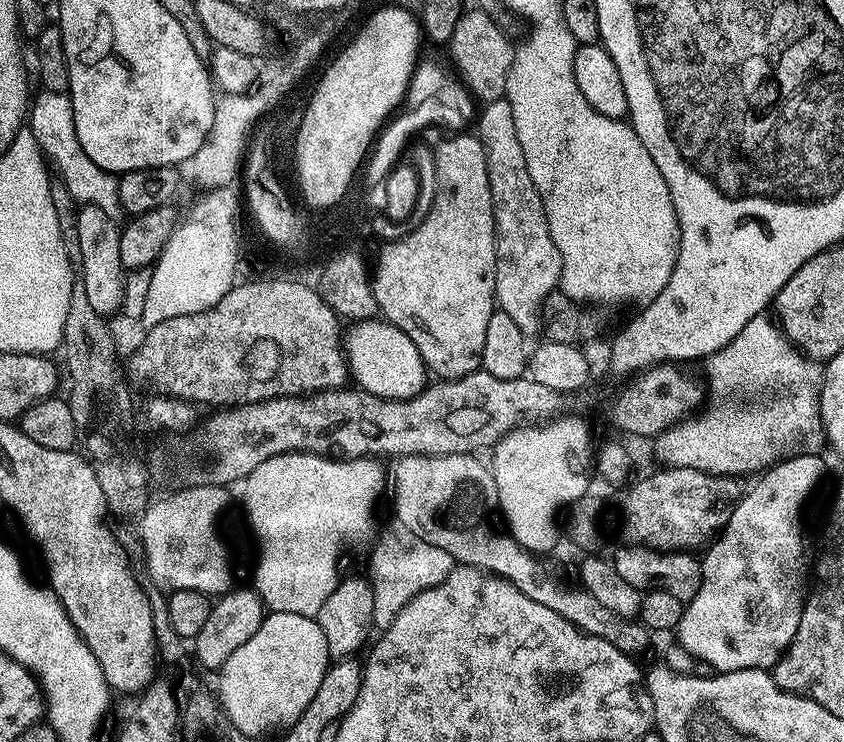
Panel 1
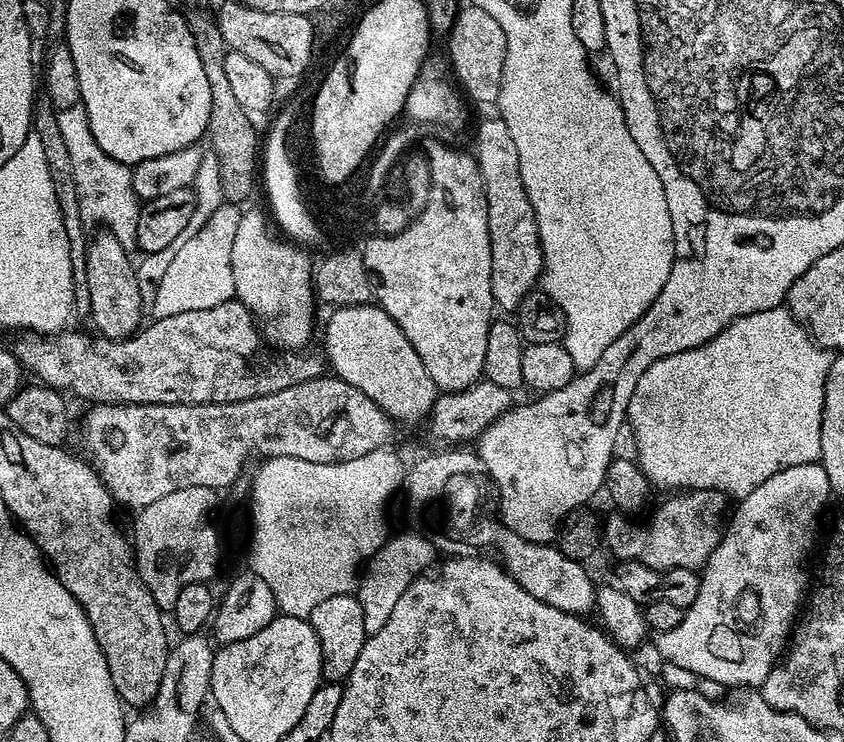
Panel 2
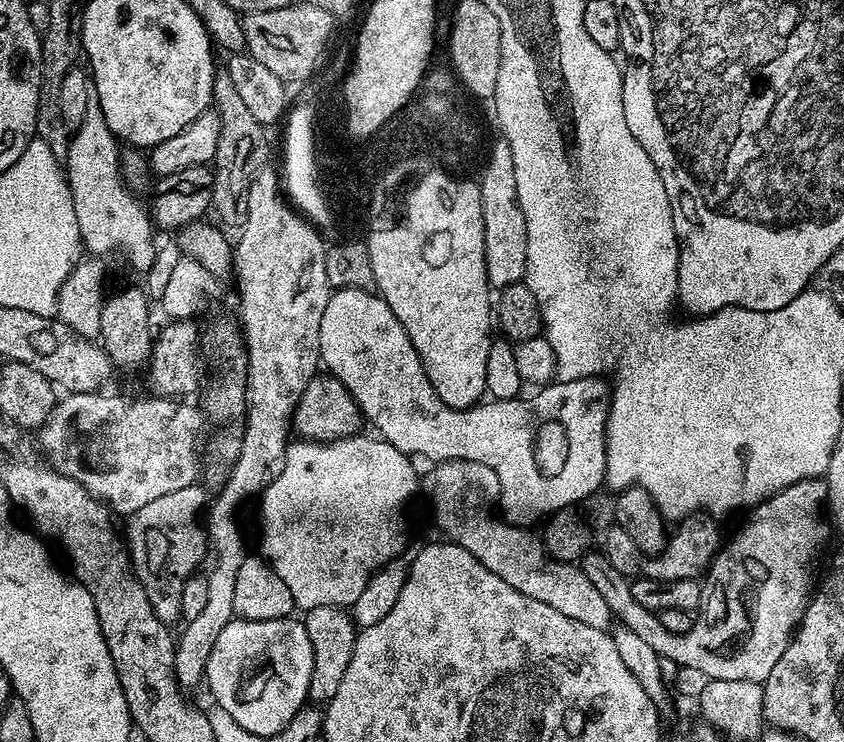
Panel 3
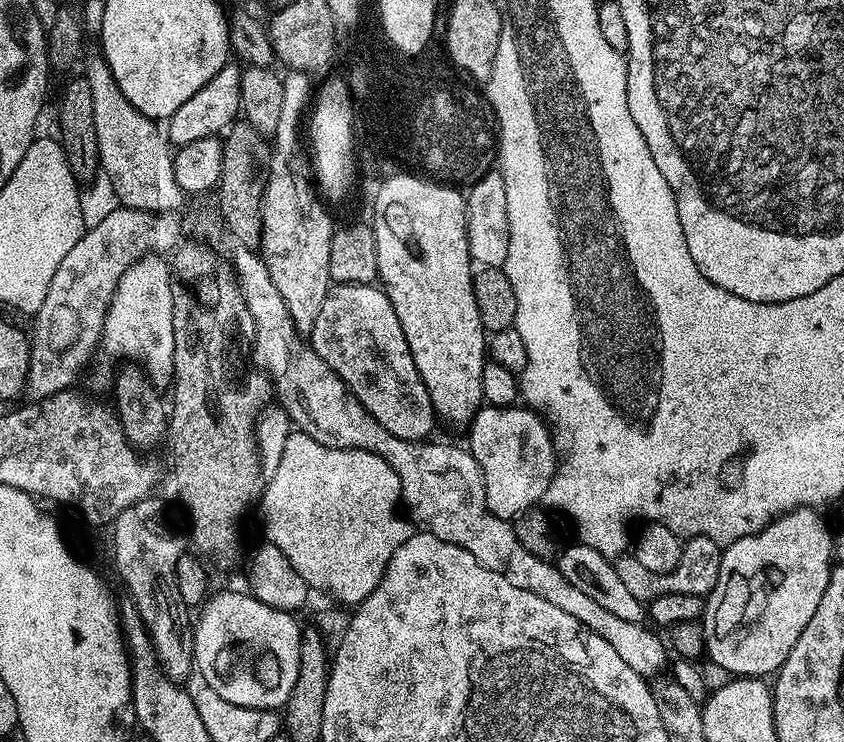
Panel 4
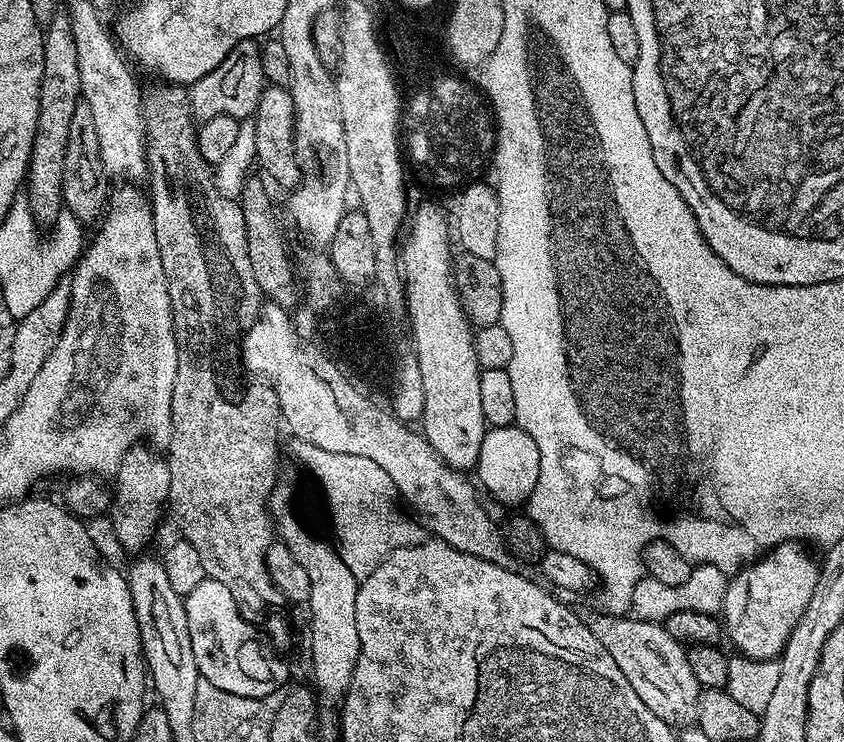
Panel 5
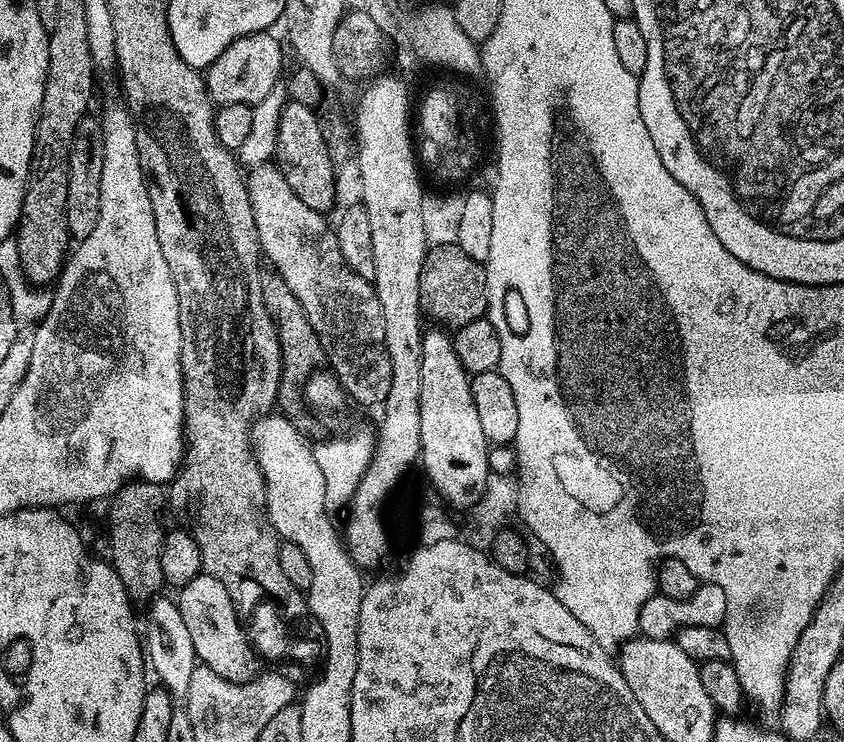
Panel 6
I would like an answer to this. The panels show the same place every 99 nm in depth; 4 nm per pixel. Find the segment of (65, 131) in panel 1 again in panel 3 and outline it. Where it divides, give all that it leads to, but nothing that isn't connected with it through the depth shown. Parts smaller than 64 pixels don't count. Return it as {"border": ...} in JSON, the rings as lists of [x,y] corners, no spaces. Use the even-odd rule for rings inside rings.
{"border":[[[89,103],[86,118],[75,125],[73,132],[76,133],[68,144],[68,160],[66,156],[66,179],[72,191],[83,247],[98,252],[98,249],[113,244],[116,248],[125,248],[129,257],[145,255],[146,250],[154,248],[154,224],[136,201],[137,193],[124,179],[122,158],[118,152],[116,154],[117,139],[106,126],[99,104]]]}

